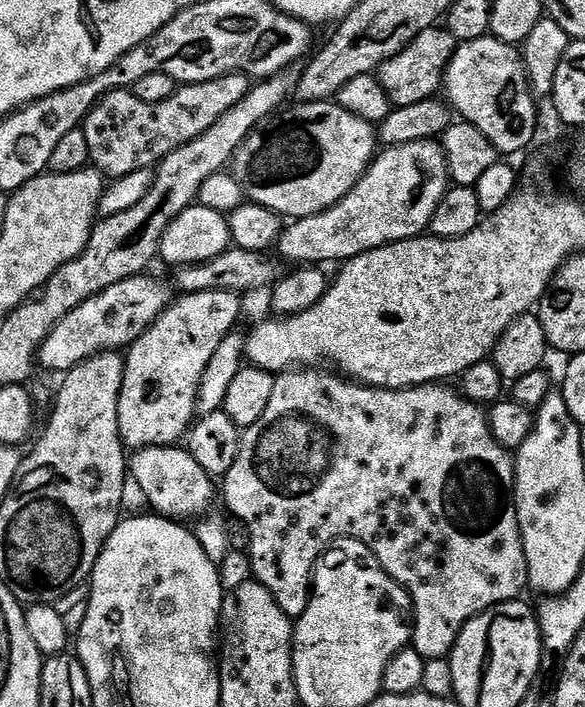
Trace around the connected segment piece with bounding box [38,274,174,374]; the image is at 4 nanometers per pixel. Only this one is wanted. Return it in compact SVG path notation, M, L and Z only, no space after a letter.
M133 274L120 280L81 302L74 311L66 313L40 344L39 367L63 374L98 352L123 349L139 338L174 299L174 293L162 281L140 275Z

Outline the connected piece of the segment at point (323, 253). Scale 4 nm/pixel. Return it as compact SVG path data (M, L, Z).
M435 139L415 140L405 144L385 147L368 165L367 172L352 189L336 204L331 204L318 214L299 217L289 230L292 239L292 256L296 262L320 262L316 260L340 260L359 256L369 248L378 248L381 244L393 243L407 228L415 224L427 225L440 204L444 193L450 188L448 163L444 157L443 147Z

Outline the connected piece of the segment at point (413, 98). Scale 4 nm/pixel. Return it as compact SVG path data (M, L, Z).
M433 26L418 34L398 54L385 60L378 69L378 79L389 102L397 108L433 99L441 91L444 71L456 53L458 42L443 27Z

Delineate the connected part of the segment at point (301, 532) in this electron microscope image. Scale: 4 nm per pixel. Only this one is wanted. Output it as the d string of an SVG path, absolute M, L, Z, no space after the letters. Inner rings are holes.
M296 370L300 372L285 371L283 374L277 375L272 382L272 393L270 394L270 402L264 411L264 418L262 427L259 429L260 437L256 440L256 428L243 429L240 437L240 452L236 455L234 466L230 466L227 476L223 477L222 484L224 484L224 500L228 503L228 508L240 520L245 520L248 523L248 540L249 544L246 545L247 551L250 553L252 561L252 575L255 583L261 584L266 590L270 590L272 597L280 604L280 609L284 611L290 618L298 618L306 610L308 605L308 598L310 595L310 585L314 575L314 569L318 559L318 548L316 552L316 539L319 538L323 532L340 532L336 534L351 534L364 543L372 551L373 556L376 558L377 564L383 568L386 574L390 574L395 580L408 591L408 598L410 601L410 612L414 617L414 623L410 628L410 644L411 647L418 650L418 654L423 656L425 660L442 660L451 653L452 648L456 644L457 638L460 636L460 631L464 628L465 624L472 619L473 616L481 613L486 608L492 607L493 604L502 604L506 600L515 600L521 595L520 584L525 583L526 580L526 565L524 562L524 547L520 541L520 527L516 521L515 511L510 507L510 496L506 491L506 481L513 475L514 460L510 455L509 449L496 441L495 435L490 427L489 417L486 415L485 409L479 403L473 402L467 398L460 398L460 401L451 402L447 398L448 392L444 388L420 388L421 386L407 386L399 390L391 388L380 388L373 386L365 386L360 382L353 382L348 378L341 378L339 375L331 376L328 372L312 372L316 370Z

